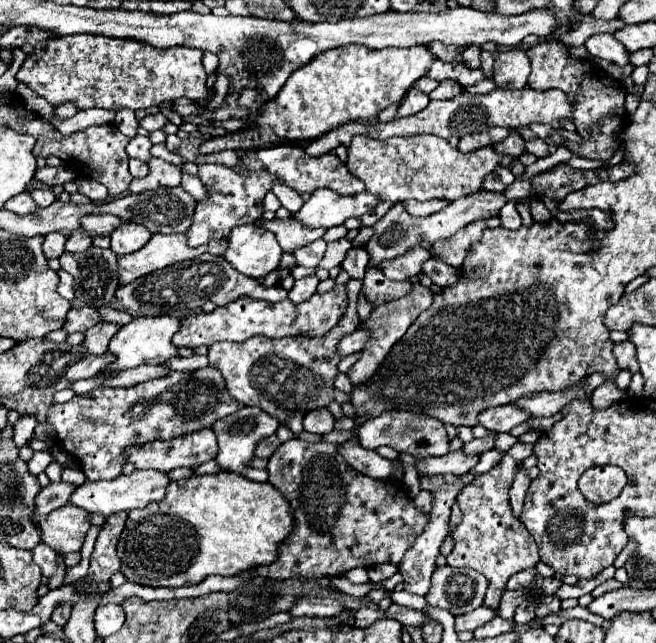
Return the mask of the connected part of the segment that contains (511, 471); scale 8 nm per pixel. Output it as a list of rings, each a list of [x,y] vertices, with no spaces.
[[[504,454],[504,458],[490,472],[476,476],[468,486],[462,488],[462,492],[456,498],[458,506],[462,508],[464,520],[456,526],[452,534],[454,550],[448,556],[448,564],[454,568],[472,568],[484,574],[488,580],[484,604],[494,608],[498,608],[508,578],[518,570],[534,568],[540,560],[538,546],[532,540],[532,534],[528,534],[524,524],[510,510],[508,490],[514,482],[516,468],[518,462],[510,454]]]

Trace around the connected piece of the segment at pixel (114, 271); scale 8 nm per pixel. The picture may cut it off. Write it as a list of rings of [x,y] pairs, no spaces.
[[[90,246],[84,252],[72,254],[72,252],[64,252],[60,256],[60,266],[62,270],[66,270],[68,274],[74,276],[74,306],[92,306],[92,308],[100,308],[100,306],[108,306],[114,300],[114,290],[118,288],[120,280],[118,280],[118,256],[110,250],[110,248],[94,248]]]

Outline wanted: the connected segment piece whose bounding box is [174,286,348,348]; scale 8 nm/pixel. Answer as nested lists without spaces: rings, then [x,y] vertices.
[[[334,286],[326,294],[314,294],[306,302],[294,306],[290,300],[282,302],[264,302],[254,300],[250,296],[240,296],[238,300],[218,306],[212,312],[198,312],[194,316],[180,320],[180,330],[174,334],[174,346],[210,346],[214,342],[230,340],[230,342],[244,342],[252,336],[264,334],[268,338],[284,338],[284,336],[320,336],[326,334],[330,328],[336,326],[340,316],[348,306],[348,296],[344,286]]]

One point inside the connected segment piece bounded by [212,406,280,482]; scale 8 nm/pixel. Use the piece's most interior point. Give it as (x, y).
(238, 435)

